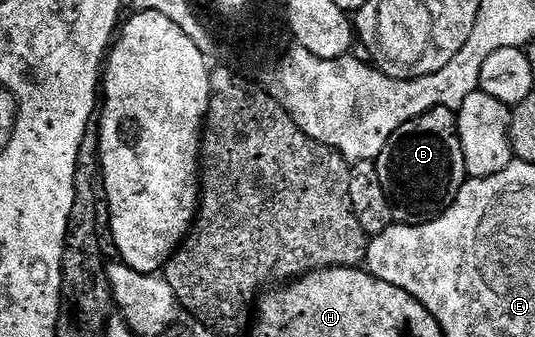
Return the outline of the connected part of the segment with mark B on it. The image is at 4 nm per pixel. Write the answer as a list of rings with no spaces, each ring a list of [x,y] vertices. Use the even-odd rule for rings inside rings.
[[[432,107],[418,119],[402,125],[380,155],[377,173],[395,208],[397,223],[409,223],[414,227],[447,213],[467,181],[458,112],[452,107]]]

